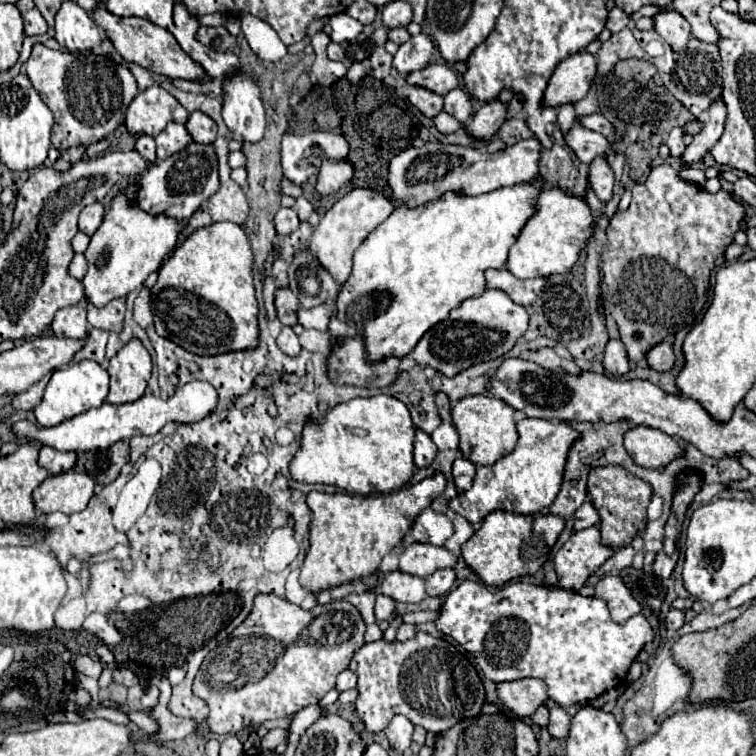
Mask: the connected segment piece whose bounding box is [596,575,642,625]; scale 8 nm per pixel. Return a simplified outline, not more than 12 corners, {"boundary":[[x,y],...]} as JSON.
{"boundary":[[616,575],[598,581],[596,597],[624,625],[642,611]]}

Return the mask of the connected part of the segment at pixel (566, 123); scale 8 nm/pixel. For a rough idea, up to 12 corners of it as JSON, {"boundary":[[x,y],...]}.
{"boundary":[[572,105],[558,109],[558,125],[564,133],[576,123]]}

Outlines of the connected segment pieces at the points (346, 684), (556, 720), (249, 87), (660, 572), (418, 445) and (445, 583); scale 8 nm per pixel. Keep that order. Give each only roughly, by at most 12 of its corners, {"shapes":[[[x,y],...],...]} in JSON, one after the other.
{"shapes":[[[342,671],[336,679],[336,691],[356,687],[356,675]],[[562,707],[550,709],[546,729],[554,739],[566,739],[570,715]],[[240,71],[222,85],[222,117],[234,137],[256,143],[266,117],[260,89]],[[656,555],[654,573],[668,579],[676,567],[676,555]],[[416,431],[414,463],[430,467],[438,449],[428,433]],[[440,569],[426,577],[426,593],[440,597],[452,591],[454,569]]]}

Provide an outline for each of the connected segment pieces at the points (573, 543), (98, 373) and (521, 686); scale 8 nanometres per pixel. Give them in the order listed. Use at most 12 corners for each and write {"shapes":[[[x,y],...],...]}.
{"shapes":[[[598,527],[554,555],[560,587],[578,591],[610,555]],[[92,359],[56,369],[34,409],[42,427],[100,407],[108,373]],[[542,679],[498,683],[498,699],[518,717],[548,701]]]}

